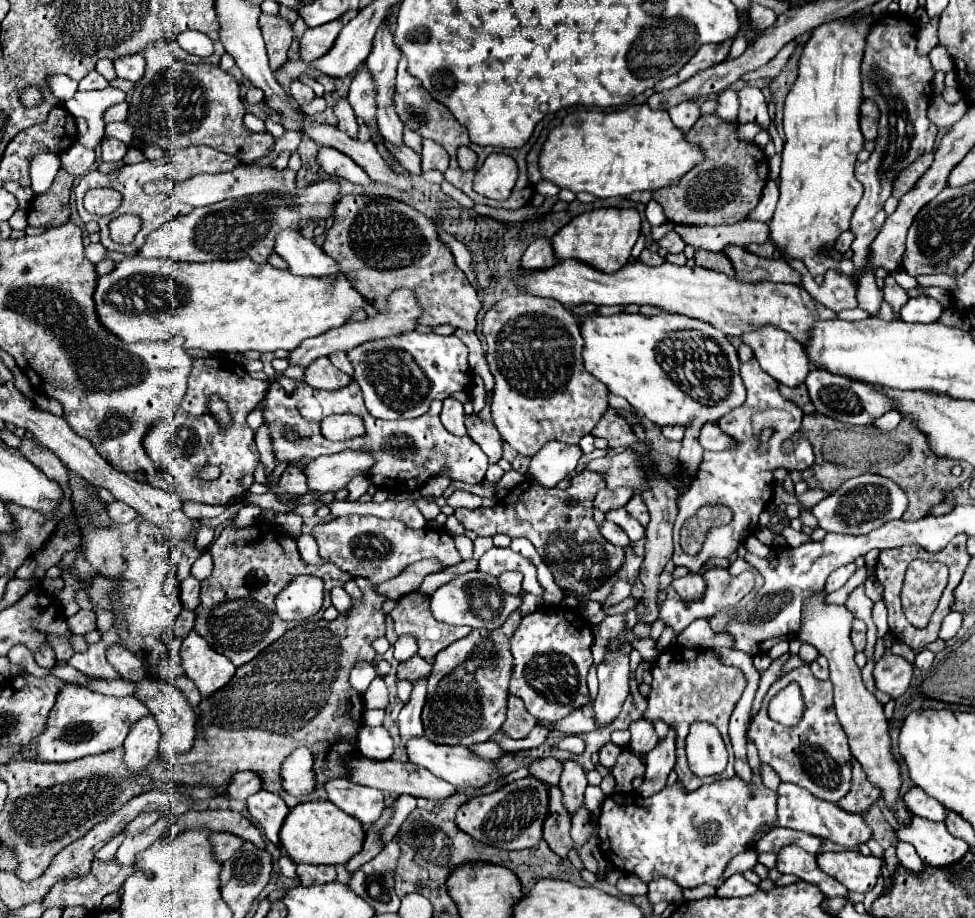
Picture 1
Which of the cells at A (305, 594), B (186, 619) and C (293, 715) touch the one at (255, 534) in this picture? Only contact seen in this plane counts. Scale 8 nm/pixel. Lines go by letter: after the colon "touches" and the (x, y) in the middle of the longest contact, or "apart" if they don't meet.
A: touches (287, 583)
B: touches (194, 619)
C: touches (259, 652)

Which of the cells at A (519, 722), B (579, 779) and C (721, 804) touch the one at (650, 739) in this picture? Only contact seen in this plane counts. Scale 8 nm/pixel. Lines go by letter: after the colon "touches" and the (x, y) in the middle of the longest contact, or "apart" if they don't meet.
A: apart
B: apart
C: apart

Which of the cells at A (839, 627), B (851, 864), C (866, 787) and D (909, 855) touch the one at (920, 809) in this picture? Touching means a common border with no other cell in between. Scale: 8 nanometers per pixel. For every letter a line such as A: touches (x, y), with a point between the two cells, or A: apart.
A: touches (906, 806)
B: apart
C: apart
D: apart

